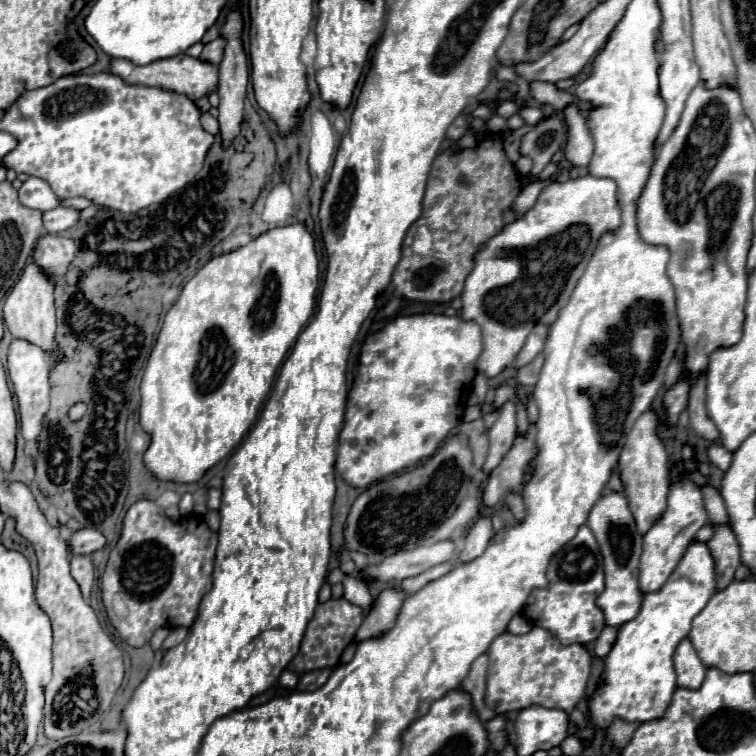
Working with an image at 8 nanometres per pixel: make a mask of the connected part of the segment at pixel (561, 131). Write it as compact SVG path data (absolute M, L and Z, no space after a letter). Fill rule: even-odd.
M554 113L534 125L532 131L522 137L520 153L532 157L534 161L530 177L538 177L540 171L550 163L552 155L560 149L566 133L568 127L564 127L564 117L560 113Z

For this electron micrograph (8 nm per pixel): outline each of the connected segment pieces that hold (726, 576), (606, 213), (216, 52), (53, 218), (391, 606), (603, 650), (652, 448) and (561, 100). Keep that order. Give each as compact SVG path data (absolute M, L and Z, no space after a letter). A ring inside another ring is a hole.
M714 525L714 537L708 541L708 547L716 561L718 589L724 589L734 581L734 573L740 565L740 545L730 527Z
M584 175L578 179L568 179L566 183L548 183L542 189L536 205L530 211L526 211L522 219L516 219L514 223L506 225L496 237L492 237L484 245L484 249L476 255L476 265L466 277L466 285L460 297L460 317L464 321L478 323L482 329L484 349L476 363L478 371L482 371L486 377L498 375L506 365L514 361L534 325L552 325L556 321L556 315L560 313L564 303L568 303L580 275L584 273L584 267L590 255L594 253L600 235L616 231L620 223L622 217L620 203L616 197L616 183L612 179Z
M220 35L220 37L218 37L218 39L214 39L212 43L204 45L204 51L202 51L200 59L210 61L210 63L214 63L214 65L218 65L218 63L220 63L220 59L224 57L224 43L226 43L226 39Z
M56 207L44 213L44 227L48 233L62 233L74 227L80 219L80 211L74 207Z
M398 587L388 589L388 591L382 591L378 595L378 599L374 601L370 613L366 615L362 627L358 629L356 641L378 637L384 631L388 631L394 625L394 621L396 621L396 615L398 615L398 611L402 607L404 597L406 597L404 591L398 589Z
M604 627L604 631L600 633L600 637L596 641L594 653L600 655L600 657L606 657L608 651L610 651L610 647L612 647L612 643L614 643L614 639L616 639L616 633L618 633L616 627Z
M652 411L642 413L640 419L636 421L636 425L630 431L628 441L626 441L626 445L620 453L620 461L618 461L622 481L626 483L624 495L628 497L630 511L636 519L636 525L638 525L640 533L648 531L648 527L652 527L652 523L664 513L666 495L668 495L668 487L670 487L668 455L666 455L666 449L664 449L662 441L656 435L656 429L658 429L656 415Z
M530 83L530 97L536 99L538 103L548 103L556 111L562 111L568 103L572 103L576 97L572 93L560 91L554 83Z

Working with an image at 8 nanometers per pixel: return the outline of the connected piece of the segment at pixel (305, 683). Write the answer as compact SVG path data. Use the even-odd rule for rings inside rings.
M320 669L320 671L306 671L304 675L300 675L298 681L298 691L316 691L318 687L322 687L328 681L330 669Z

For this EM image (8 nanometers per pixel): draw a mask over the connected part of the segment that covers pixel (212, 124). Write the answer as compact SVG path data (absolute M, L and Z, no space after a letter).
M209 112L201 114L201 125L212 135L216 135L219 132L219 123L217 118L213 117Z

